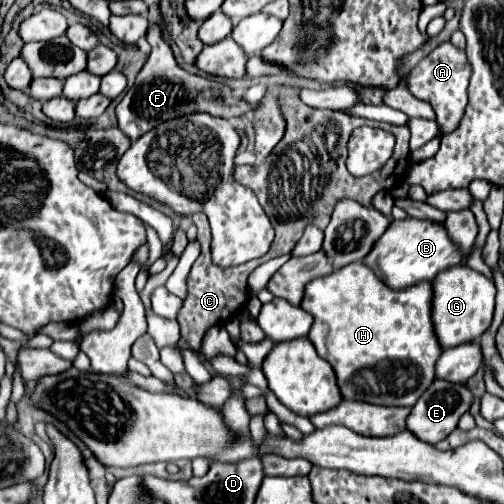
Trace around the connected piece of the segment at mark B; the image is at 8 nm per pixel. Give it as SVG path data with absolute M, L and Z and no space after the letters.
M408 217L404 220L393 220L376 247L372 247L372 253L368 253L362 263L368 265L390 289L406 289L420 281L432 281L440 271L458 265L460 259L462 253L450 241L444 225Z

